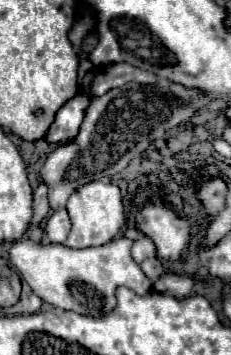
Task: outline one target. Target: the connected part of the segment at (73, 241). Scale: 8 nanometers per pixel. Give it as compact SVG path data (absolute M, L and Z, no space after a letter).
M90 182L78 188L78 192L70 196L66 210L72 220L72 230L66 240L66 246L70 248L102 246L110 242L112 238L116 238L124 224L124 206L122 206L120 188L114 184L106 184L106 182Z

